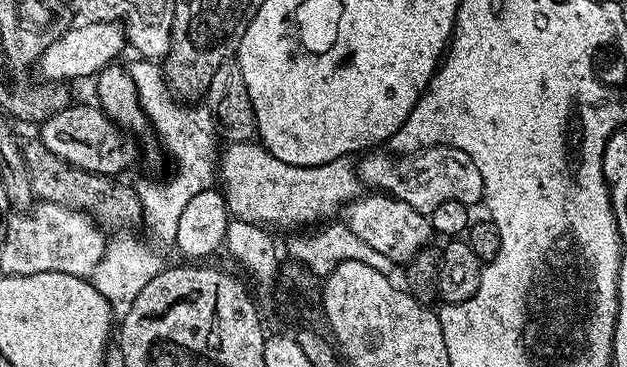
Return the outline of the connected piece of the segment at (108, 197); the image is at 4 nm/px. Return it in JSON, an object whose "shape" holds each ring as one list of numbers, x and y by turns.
{"shape":[[38,137,28,143,23,142,21,149,31,192,41,202,55,203,91,215,99,227,110,233,134,229,143,222,141,203,130,183,121,183,121,178,112,175,101,175,74,167,68,161,56,157,56,153,52,153,52,149,48,149,48,145,44,145]]}

